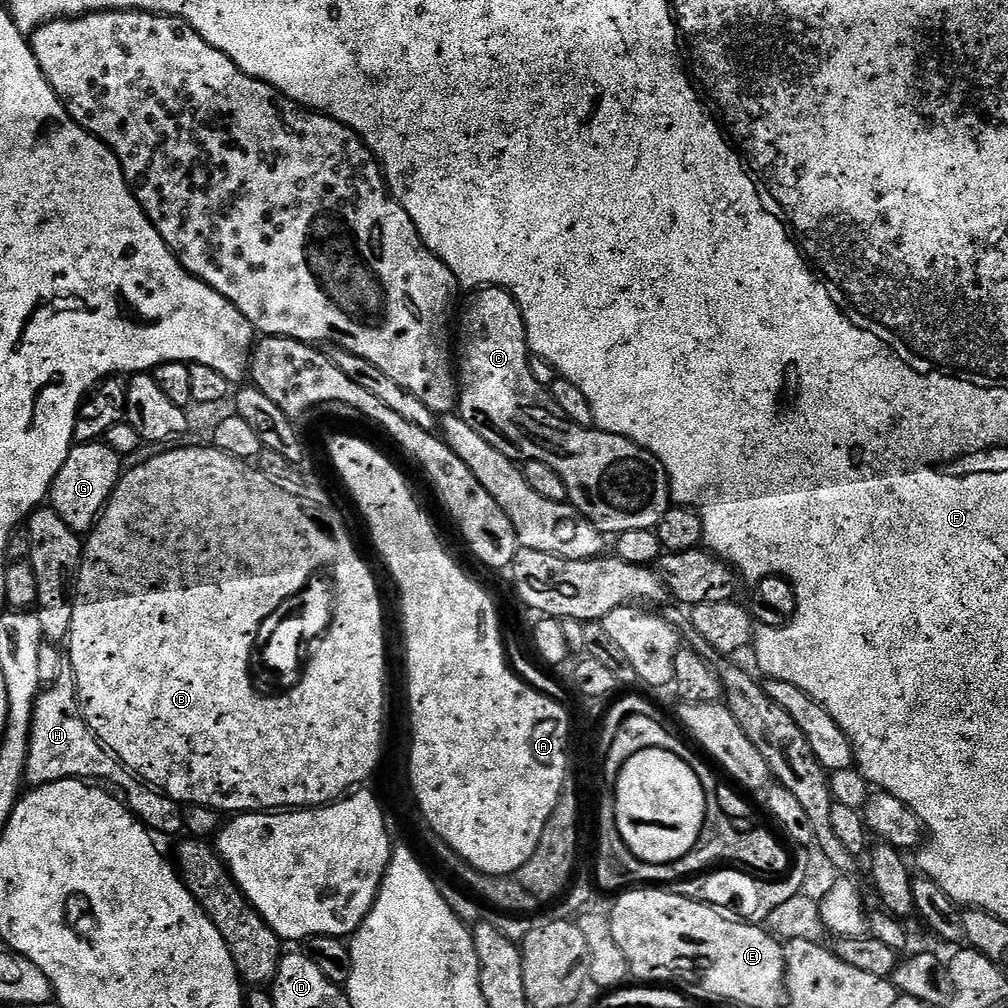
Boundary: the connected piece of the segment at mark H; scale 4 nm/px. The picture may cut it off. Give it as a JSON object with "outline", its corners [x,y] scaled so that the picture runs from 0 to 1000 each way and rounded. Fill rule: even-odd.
{"outline":[[[64,665],[58,669],[53,679],[47,680],[41,686],[36,694],[30,720],[30,748],[26,752],[24,777],[32,782],[40,782],[44,778],[53,778],[59,774],[73,773],[102,776],[127,801],[128,806],[152,826],[160,825],[163,829],[171,829],[174,825],[183,825],[180,799],[159,783],[144,778],[95,733],[87,717],[83,715],[79,693],[75,688],[75,674],[71,672],[70,666]]]}

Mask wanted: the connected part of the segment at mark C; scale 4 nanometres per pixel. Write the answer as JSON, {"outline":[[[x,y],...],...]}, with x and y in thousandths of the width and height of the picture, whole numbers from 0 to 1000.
{"outline":[[[478,286],[465,294],[468,295],[460,311],[458,306],[454,313],[454,412],[470,423],[490,446],[498,446],[502,454],[513,458],[542,458],[542,462],[562,478],[567,503],[595,528],[614,530],[621,526],[650,525],[665,502],[663,471],[655,455],[613,431],[597,429],[590,423],[578,425],[565,419],[565,415],[550,403],[547,388],[530,379],[530,371],[526,371],[524,332],[511,296],[501,286]]]}

